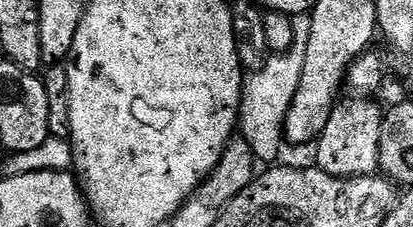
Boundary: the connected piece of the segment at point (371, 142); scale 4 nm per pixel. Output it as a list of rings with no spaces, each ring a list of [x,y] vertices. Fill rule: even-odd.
[[[356,97],[337,102],[330,113],[330,121],[326,121],[326,129],[322,129],[319,139],[314,144],[316,150],[315,166],[335,179],[360,179],[363,175],[377,174],[380,165],[380,138],[384,115],[382,107],[371,103],[371,98]]]

